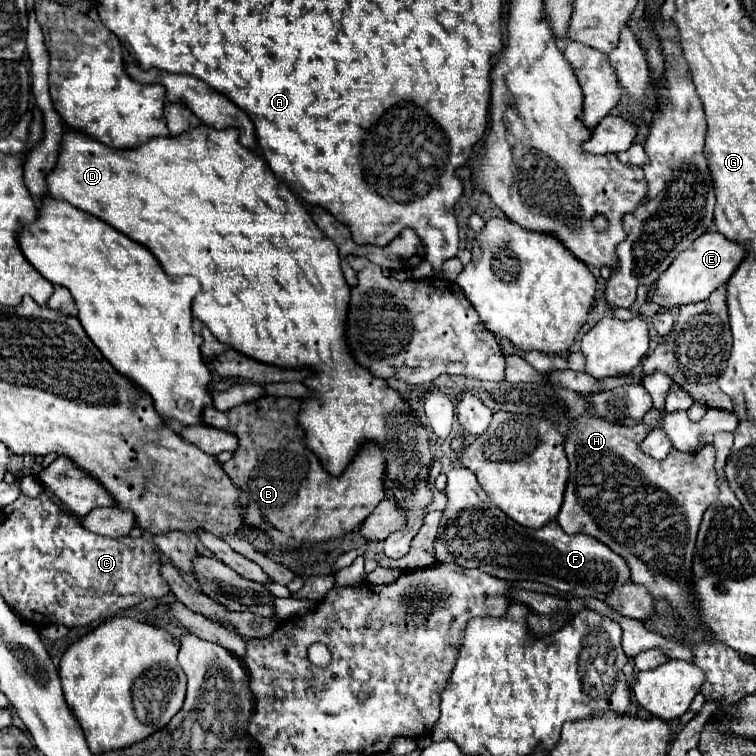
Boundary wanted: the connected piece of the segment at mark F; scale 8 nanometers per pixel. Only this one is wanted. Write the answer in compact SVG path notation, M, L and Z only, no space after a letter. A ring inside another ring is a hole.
M456 467L446 475L448 505L438 527L436 561L480 569L500 579L540 581L560 593L586 587L606 595L612 589L630 583L630 567L624 559L594 537L586 533L568 535L556 521L550 521L540 529L526 529L488 501L488 495L482 491L472 471Z

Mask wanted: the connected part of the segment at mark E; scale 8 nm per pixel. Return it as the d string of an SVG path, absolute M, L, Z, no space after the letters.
M708 231L694 241L694 247L684 249L672 261L672 265L658 277L656 287L648 293L648 301L656 303L664 309L704 301L716 287L724 285L732 277L732 273L736 271L736 267L744 259L744 255L746 255L746 251L742 245L728 241L718 231Z

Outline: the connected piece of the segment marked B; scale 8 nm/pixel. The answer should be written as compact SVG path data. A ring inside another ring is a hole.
M262 395L260 399L242 403L238 407L232 407L230 411L216 411L214 407L204 409L206 425L234 433L240 441L240 447L234 451L232 461L224 463L224 471L242 489L240 503L246 505L244 523L250 527L262 527L262 529L270 531L274 543L280 543L284 549L294 549L302 543L312 545L318 541L340 537L346 531L356 529L374 511L374 507L384 499L386 459L382 455L380 445L374 441L366 441L358 449L354 459L346 465L342 475L330 475L324 469L322 461L304 443L306 435L296 419L298 411L300 411L300 403L302 403L302 399Z

